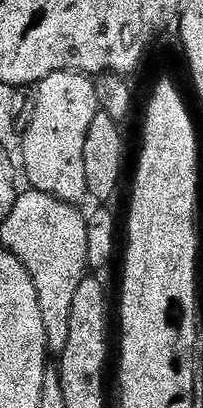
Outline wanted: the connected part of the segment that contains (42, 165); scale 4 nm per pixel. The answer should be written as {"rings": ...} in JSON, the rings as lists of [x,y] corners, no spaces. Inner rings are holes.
{"rings":[[[55,71],[49,77],[45,77],[37,85],[37,109],[33,113],[33,122],[29,124],[29,129],[22,132],[23,139],[23,167],[21,163],[21,171],[27,174],[27,179],[31,182],[30,186],[34,190],[41,193],[49,193],[53,197],[57,197],[66,203],[82,204],[82,199],[88,198],[87,182],[85,181],[85,137],[89,137],[89,125],[93,125],[93,117],[99,111],[99,102],[97,101],[97,93],[95,92],[94,82],[88,76],[79,74],[78,71]]]}

